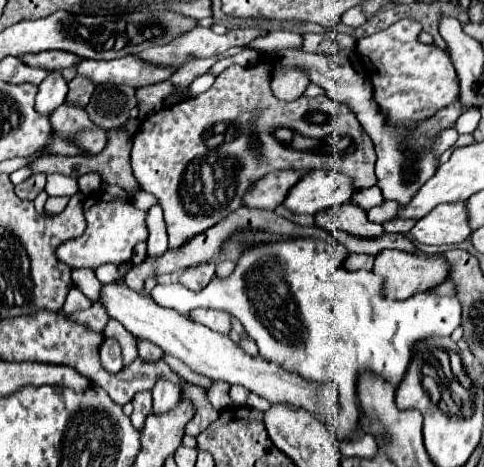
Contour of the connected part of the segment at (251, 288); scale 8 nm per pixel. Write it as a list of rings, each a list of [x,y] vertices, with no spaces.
[[[318,238],[284,240],[244,250],[236,264],[236,270],[226,280],[212,280],[200,292],[188,290],[178,282],[168,286],[158,284],[150,292],[150,296],[180,314],[188,314],[192,308],[198,306],[226,310],[236,316],[242,322],[246,334],[256,340],[260,356],[264,360],[274,362],[286,372],[300,374],[304,376],[304,380],[312,380],[316,384],[332,382],[338,390],[340,402],[340,410],[336,416],[336,436],[340,440],[350,440],[360,434],[360,408],[356,390],[358,374],[374,372],[396,388],[412,362],[412,350],[416,342],[430,336],[450,336],[460,326],[460,302],[456,300],[456,296],[434,296],[428,292],[418,292],[406,300],[390,300],[383,293],[383,280],[364,269],[347,270],[344,267],[347,257],[348,250],[338,242],[324,242]]]

